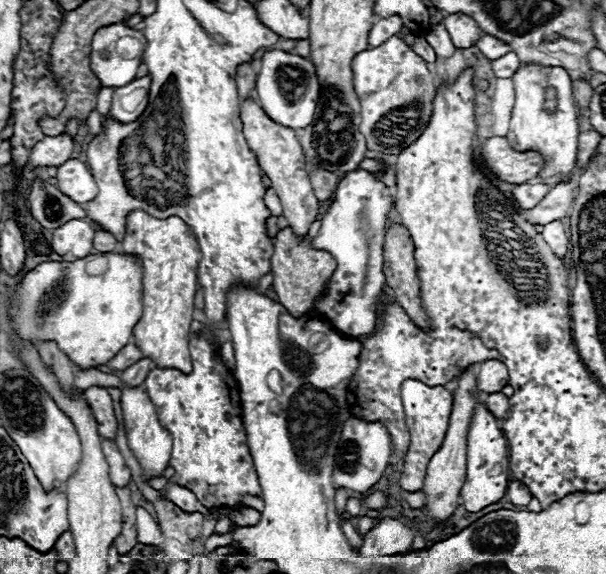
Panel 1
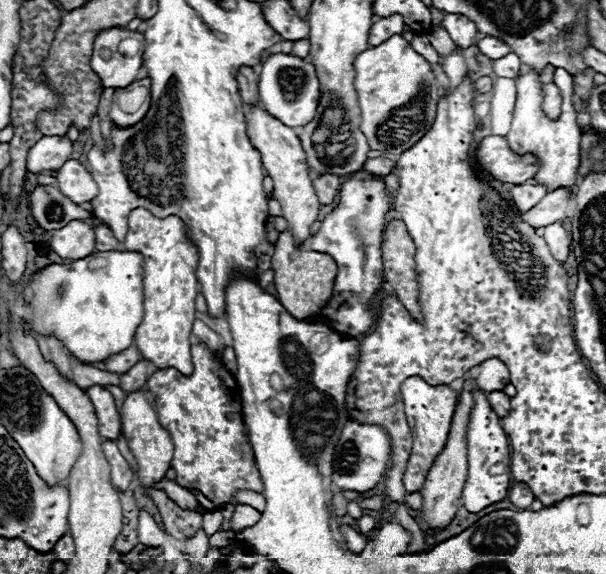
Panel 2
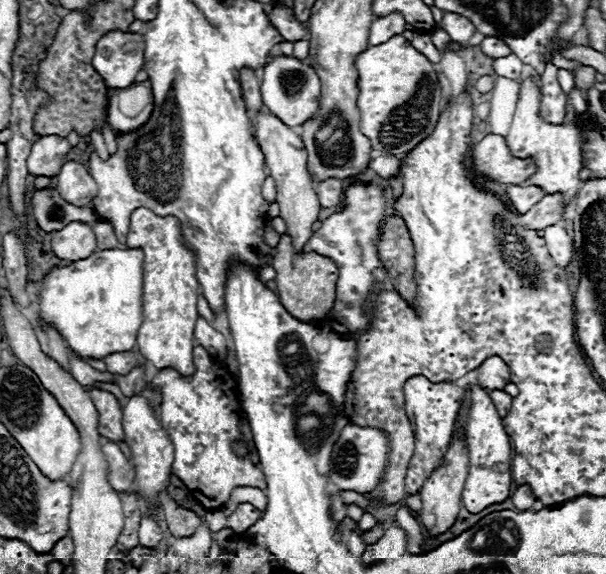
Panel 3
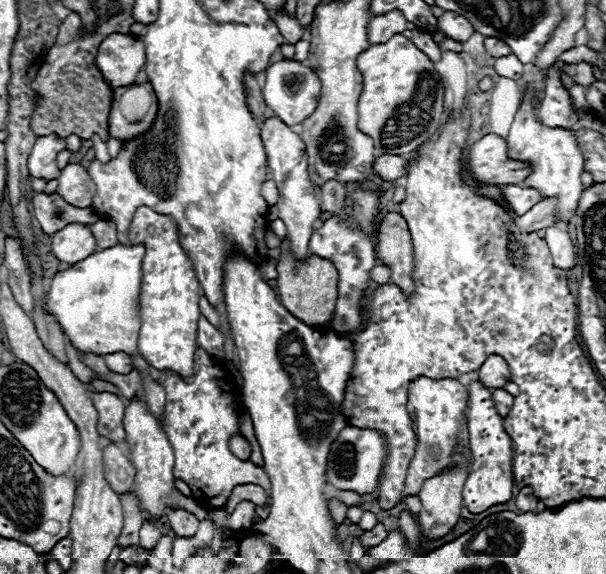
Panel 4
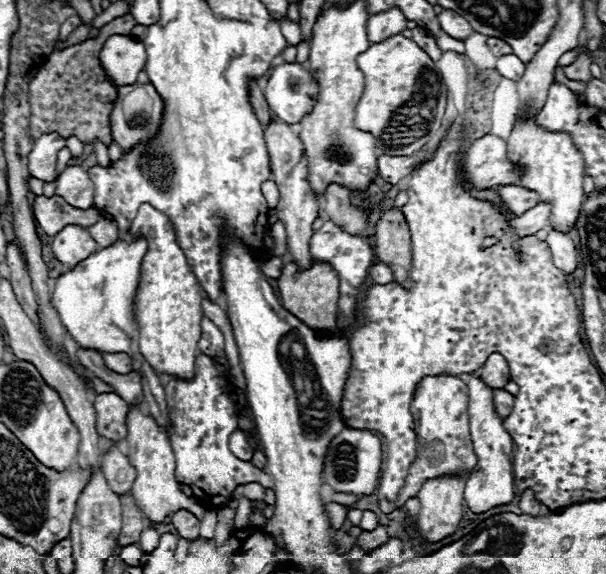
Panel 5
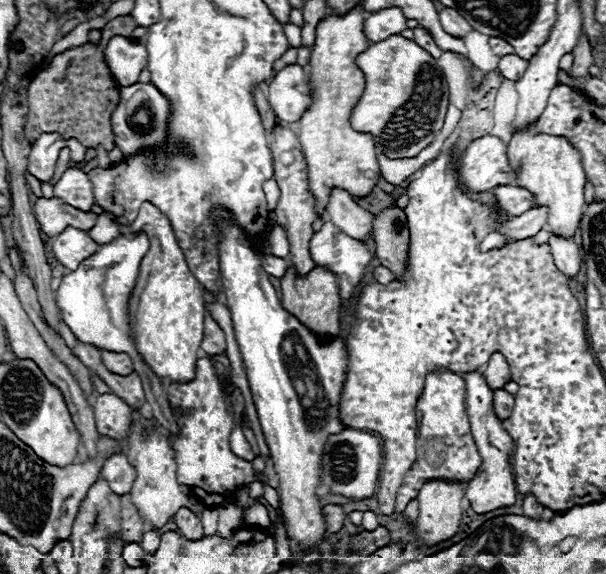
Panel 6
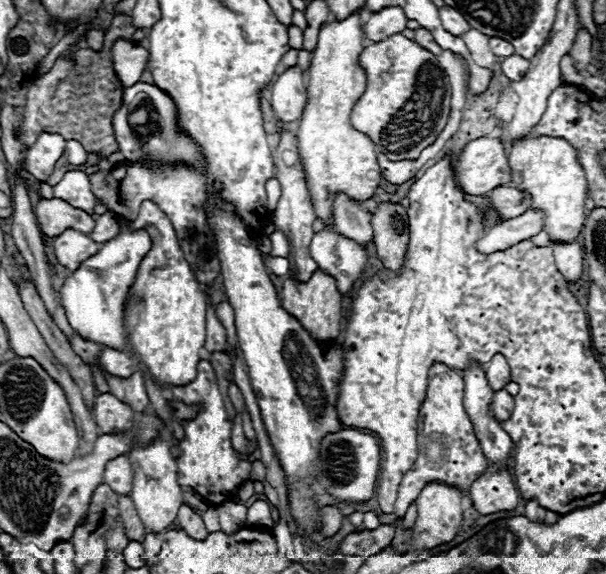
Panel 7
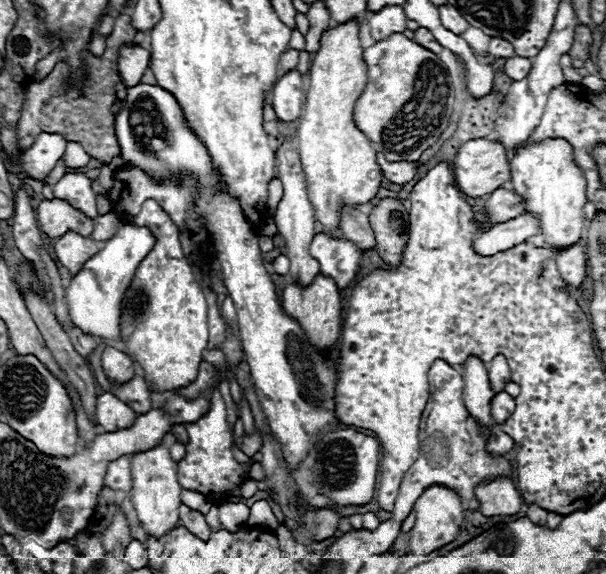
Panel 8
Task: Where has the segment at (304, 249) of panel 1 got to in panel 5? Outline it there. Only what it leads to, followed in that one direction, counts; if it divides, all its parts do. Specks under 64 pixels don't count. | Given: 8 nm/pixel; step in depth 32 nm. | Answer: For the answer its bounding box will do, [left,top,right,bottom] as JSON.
[278,260,338,332]

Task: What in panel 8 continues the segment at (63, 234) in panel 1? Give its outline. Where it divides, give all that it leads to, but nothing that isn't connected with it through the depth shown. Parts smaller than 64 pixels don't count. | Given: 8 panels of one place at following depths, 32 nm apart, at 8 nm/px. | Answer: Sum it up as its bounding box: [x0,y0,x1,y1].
[54,230,100,274]

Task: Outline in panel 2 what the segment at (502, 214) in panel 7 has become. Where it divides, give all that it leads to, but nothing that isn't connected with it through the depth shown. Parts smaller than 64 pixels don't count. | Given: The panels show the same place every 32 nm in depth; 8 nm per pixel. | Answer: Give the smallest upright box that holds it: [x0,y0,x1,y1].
[510,184,548,212]

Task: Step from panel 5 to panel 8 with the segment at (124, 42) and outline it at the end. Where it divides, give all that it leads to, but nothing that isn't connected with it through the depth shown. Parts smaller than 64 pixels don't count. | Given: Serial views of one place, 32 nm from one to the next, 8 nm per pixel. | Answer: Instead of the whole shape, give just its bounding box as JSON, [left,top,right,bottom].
[118,46,150,86]

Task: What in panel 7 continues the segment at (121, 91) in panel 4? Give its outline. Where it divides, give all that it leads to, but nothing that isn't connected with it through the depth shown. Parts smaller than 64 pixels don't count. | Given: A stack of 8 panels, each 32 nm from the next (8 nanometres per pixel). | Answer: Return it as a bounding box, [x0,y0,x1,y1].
[112,82,200,164]

